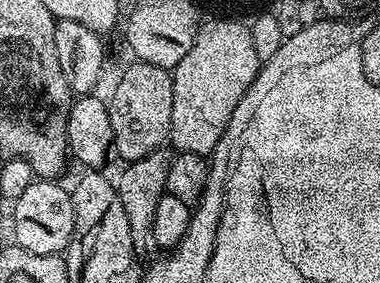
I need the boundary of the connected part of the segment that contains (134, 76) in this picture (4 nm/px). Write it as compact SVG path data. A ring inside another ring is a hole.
M137 60L118 78L114 86L114 95L108 98L108 109L114 133L115 155L122 157L123 163L135 162L148 152L159 149L170 137L172 120L172 84L174 75L171 71L156 64Z

